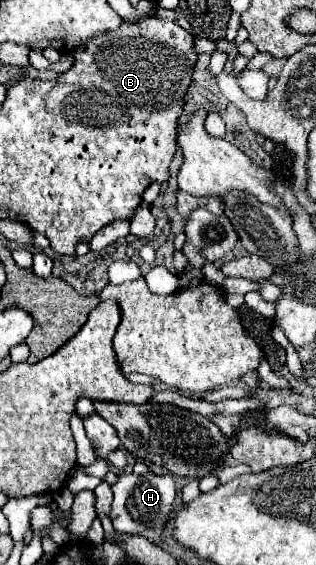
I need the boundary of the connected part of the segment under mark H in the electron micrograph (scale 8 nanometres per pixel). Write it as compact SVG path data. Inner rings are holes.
M121 474L119 480L113 484L113 504L111 504L111 520L117 532L125 534L139 534L145 536L149 542L161 546L163 544L163 528L169 522L169 514L175 502L175 482L171 476L157 476L157 474Z

